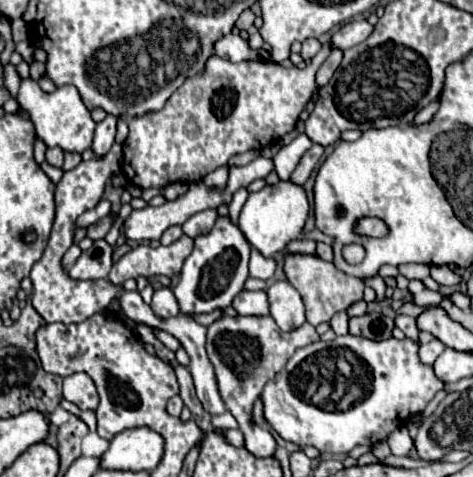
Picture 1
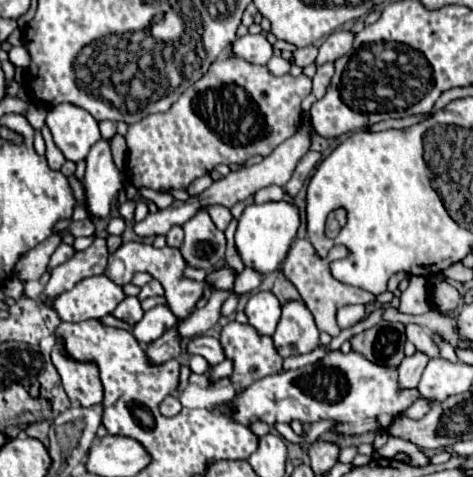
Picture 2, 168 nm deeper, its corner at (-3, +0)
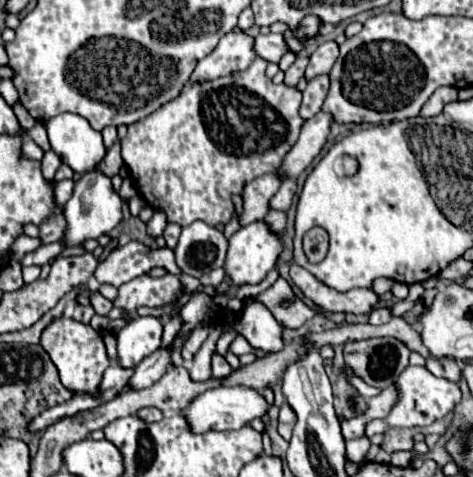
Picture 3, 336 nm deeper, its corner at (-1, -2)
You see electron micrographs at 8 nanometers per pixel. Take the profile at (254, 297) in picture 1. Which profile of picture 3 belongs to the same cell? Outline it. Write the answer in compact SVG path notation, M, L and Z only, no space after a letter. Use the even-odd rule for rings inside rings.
M251 301L247 303L235 321L237 333L241 333L251 347L265 351L265 353L277 353L283 349L283 329L275 321L275 317L267 311L265 305Z

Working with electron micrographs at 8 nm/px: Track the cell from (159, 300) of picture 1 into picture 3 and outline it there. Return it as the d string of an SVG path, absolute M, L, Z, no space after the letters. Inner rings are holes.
M137 317L117 333L117 363L125 369L137 367L141 359L159 349L163 325L155 317Z

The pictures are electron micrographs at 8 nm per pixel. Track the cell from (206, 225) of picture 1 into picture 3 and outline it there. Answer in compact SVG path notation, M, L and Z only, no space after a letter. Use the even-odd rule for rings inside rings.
M195 221L183 227L179 243L175 247L177 265L183 269L183 273L193 277L201 277L211 269L223 267L225 253L225 235L203 221Z

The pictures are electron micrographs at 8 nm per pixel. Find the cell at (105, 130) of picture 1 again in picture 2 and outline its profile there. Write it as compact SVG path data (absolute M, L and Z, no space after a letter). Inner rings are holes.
M99 139L87 155L85 171L85 195L87 211L93 217L107 217L109 207L125 183L123 171L119 171L111 157L109 139Z

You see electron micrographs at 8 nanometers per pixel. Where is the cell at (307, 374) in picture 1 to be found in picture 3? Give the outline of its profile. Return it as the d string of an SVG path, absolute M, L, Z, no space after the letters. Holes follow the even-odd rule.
M213 387L201 395L197 395L197 399L193 399L189 403L189 407L185 407L181 411L181 415L185 415L185 421L189 423L189 429L193 433L205 433L205 431L225 431L225 429L241 429L243 425L247 425L251 419L261 417L263 413L269 411L269 403L263 399L261 393L257 393L255 389L249 387Z

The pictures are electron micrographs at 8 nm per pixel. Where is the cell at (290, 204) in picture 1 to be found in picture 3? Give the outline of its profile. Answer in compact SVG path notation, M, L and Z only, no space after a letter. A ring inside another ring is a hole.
M263 221L251 223L247 227L241 227L231 239L229 239L229 251L225 259L225 281L229 281L233 287L241 285L257 285L265 279L265 275L275 267L277 257L281 253L283 245L277 235L273 235Z

